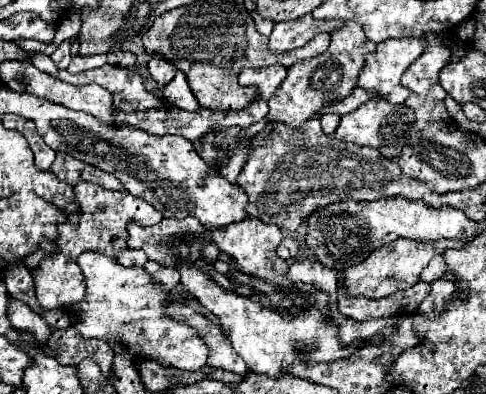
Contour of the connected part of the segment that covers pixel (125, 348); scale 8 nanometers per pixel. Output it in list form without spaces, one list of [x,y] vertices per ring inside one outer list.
[[[83,252],[77,258],[77,264],[87,280],[87,296],[79,304],[71,306],[71,316],[75,320],[73,326],[83,338],[109,342],[117,356],[151,358],[157,364],[179,370],[195,372],[207,364],[209,348],[205,346],[205,340],[199,338],[191,326],[165,316],[165,310],[169,308],[169,294],[161,294],[161,290],[153,286],[153,278],[145,274],[145,268],[125,268],[117,264],[115,258],[97,252]]]

